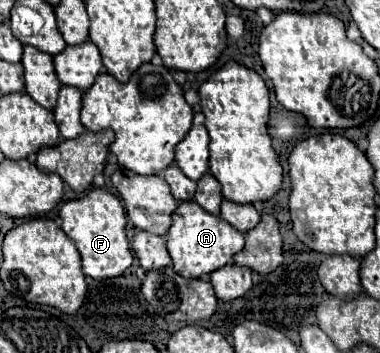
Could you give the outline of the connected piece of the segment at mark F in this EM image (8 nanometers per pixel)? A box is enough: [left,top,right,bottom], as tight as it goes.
[58,187,132,279]

